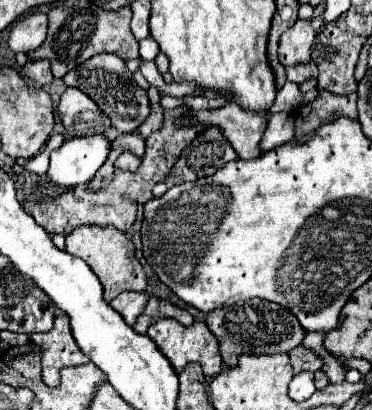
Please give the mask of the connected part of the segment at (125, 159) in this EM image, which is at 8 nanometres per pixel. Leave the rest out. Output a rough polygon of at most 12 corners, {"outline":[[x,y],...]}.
{"outline":[[122,153],[116,159],[116,167],[136,171],[142,159],[134,153]]}

